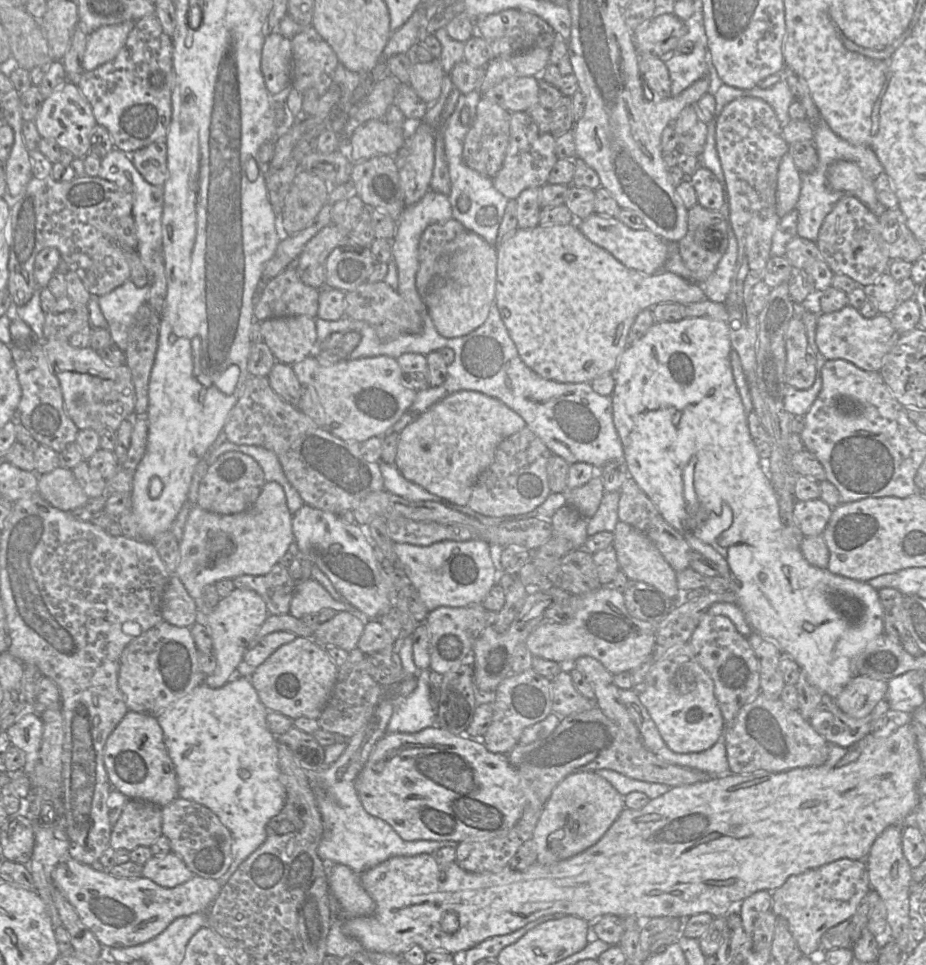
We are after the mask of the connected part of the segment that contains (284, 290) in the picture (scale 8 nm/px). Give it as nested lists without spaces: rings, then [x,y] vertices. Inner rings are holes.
[[[289,266],[267,282],[254,305],[254,319],[296,315],[318,318],[319,293],[319,289],[301,281],[294,266]]]

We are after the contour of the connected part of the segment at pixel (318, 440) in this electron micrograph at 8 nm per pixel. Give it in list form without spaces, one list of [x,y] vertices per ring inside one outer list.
[[[267,377],[247,378],[240,398],[226,418],[223,431],[231,443],[255,445],[273,451],[289,482],[299,492],[304,503],[312,507],[331,513],[353,510],[369,494],[384,490],[379,463],[364,459],[360,443],[340,439],[320,428],[309,416],[278,396],[271,388]]]

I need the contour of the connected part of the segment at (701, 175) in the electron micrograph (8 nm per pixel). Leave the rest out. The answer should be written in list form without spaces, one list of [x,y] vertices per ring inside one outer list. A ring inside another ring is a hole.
[[[700,165],[688,179],[702,207],[714,211],[721,209],[724,204],[724,190],[718,178],[708,168]]]

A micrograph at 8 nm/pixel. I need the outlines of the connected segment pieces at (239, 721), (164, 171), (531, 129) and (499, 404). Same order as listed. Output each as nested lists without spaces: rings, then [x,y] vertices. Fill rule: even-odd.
[[[240,676],[229,680],[220,688],[211,688],[205,682],[198,685],[192,692],[182,697],[173,705],[167,707],[158,715],[153,715],[157,718],[163,733],[164,741],[169,752],[169,755],[175,765],[177,782],[178,782],[178,797],[195,801],[211,809],[221,820],[221,822],[231,831],[233,837],[232,854],[233,862],[228,871],[218,879],[219,884],[223,887],[232,875],[237,871],[239,866],[265,841],[267,837],[266,825],[268,821],[277,815],[283,808],[286,800],[286,789],[281,781],[281,773],[279,768],[277,741],[274,734],[270,731],[267,724],[267,715],[269,709],[261,702],[256,689],[250,679],[245,676]]]
[[[159,139],[132,153],[126,153],[130,155],[134,166],[140,172],[143,178],[148,183],[156,186],[163,186],[169,176],[169,171],[167,166],[167,146],[165,140],[166,139]]]
[[[511,112],[509,144],[500,171],[492,178],[493,185],[507,199],[516,199],[523,190],[548,183],[549,174],[557,161],[555,137],[542,132],[526,112]]]
[[[458,391],[401,430],[395,467],[428,492],[466,506],[475,482],[493,462],[500,442],[525,427],[524,419],[502,401],[476,391]]]

